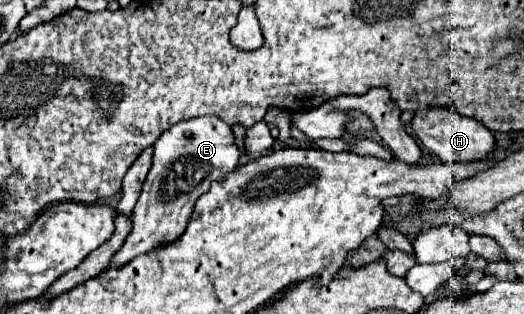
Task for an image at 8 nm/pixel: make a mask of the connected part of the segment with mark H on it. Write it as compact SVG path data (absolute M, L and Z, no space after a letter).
M436 107L422 113L416 113L412 119L412 129L422 141L424 147L428 147L434 155L440 155L446 163L478 163L488 161L488 157L494 153L494 137L492 133L478 121L466 119L456 115L452 109Z

